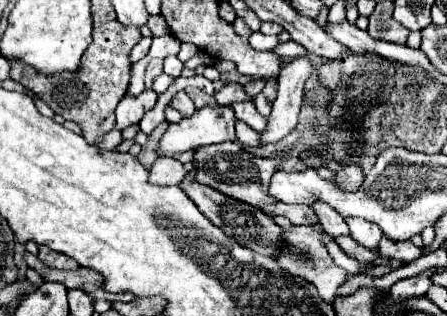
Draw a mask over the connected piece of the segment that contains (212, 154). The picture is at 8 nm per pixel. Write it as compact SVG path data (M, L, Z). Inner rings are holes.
M225 141L221 145L205 145L205 147L199 147L195 151L195 159L193 159L195 175L193 175L193 179L201 185L213 187L215 191L219 191L227 197L233 197L237 201L243 201L247 205L265 207L265 205L273 203L273 199L265 197L265 187L269 185L269 175L273 175L273 171L279 169L279 165L281 165L279 157L261 159L261 157L251 155L249 151L245 151L237 143Z

